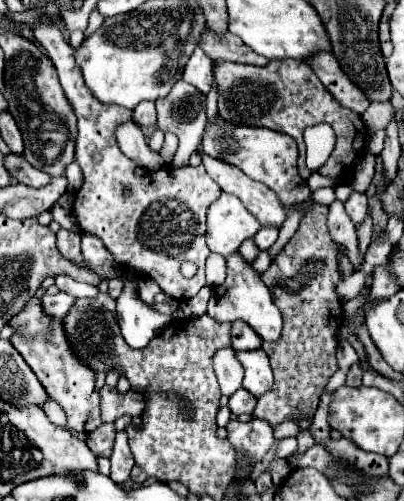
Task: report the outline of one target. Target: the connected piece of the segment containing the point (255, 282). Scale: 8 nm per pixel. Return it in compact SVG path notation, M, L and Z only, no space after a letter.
M237 252L227 258L227 280L225 280L225 284L217 290L217 296L209 298L209 316L219 320L219 322L235 322L241 318L243 322L247 322L257 332L257 336L263 342L275 342L281 338L283 320L281 320L279 308L273 304L271 292L261 282L261 278L253 270L253 266L247 266L247 262L243 262L243 258Z

